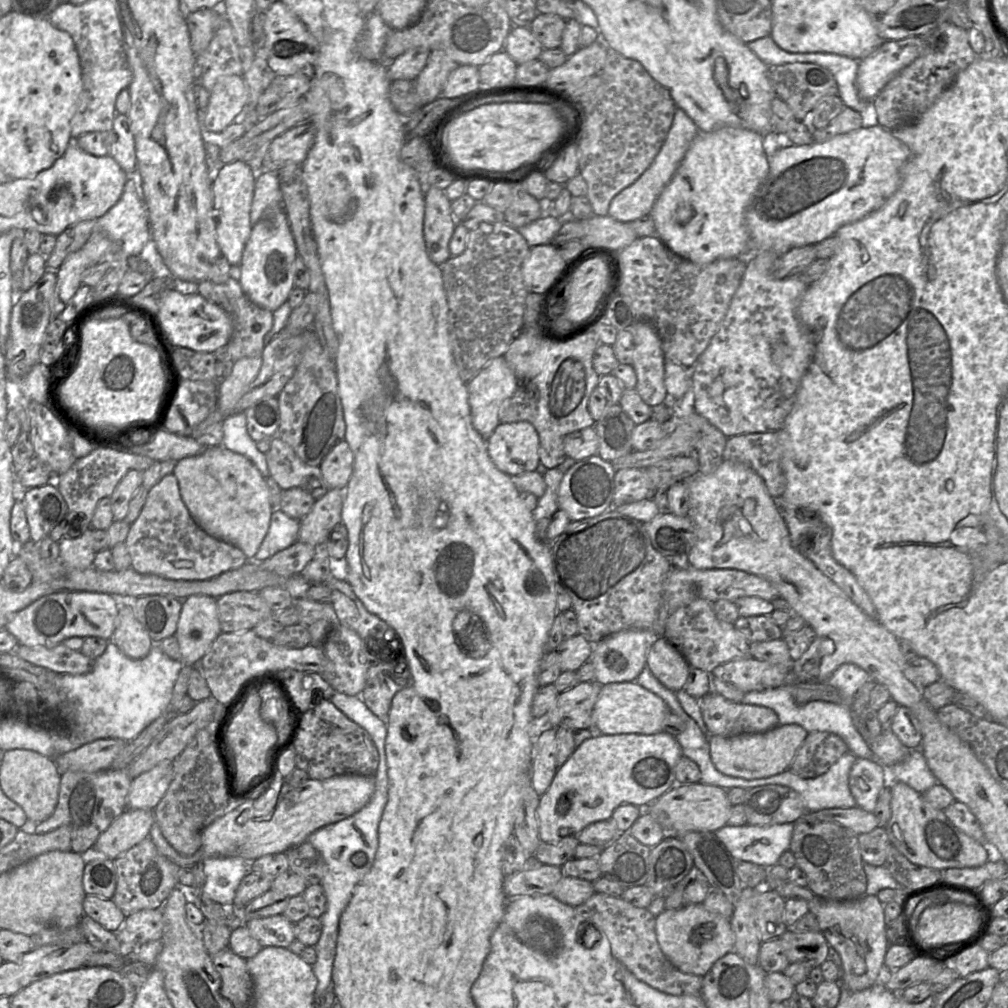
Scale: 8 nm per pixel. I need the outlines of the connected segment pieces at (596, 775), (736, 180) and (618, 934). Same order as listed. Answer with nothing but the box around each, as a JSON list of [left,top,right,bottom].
[[537,731,682,843],[649,127,768,264],[575,892,702,995]]

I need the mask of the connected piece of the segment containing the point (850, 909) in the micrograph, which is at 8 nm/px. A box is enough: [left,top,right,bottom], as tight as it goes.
[808,895,889,991]

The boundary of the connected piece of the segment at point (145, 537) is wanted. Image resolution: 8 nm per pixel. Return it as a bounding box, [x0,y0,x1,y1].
[124,473,250,580]

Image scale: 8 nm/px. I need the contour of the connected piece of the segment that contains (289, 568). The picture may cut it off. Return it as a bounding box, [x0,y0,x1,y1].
[257,540,316,577]

